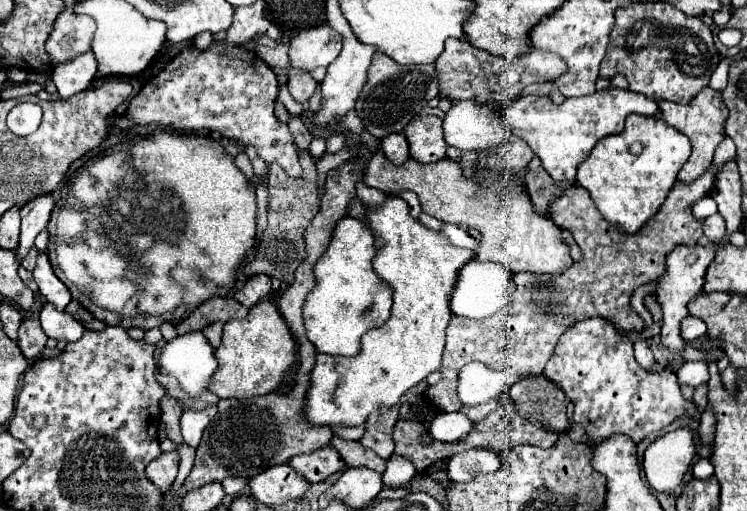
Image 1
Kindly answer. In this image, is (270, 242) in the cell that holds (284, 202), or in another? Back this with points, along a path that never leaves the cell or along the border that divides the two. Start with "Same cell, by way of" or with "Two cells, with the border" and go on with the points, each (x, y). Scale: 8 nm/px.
Same cell, by way of (277, 217)

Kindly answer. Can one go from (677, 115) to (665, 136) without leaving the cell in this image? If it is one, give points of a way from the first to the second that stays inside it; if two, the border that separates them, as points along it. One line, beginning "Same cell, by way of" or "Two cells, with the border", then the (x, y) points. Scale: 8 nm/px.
Two cells, with the border (659, 115), (668, 126), (672, 126), (673, 129), (685, 134), (685, 137), (688, 137), (691, 142), (689, 160), (682, 166), (678, 174)

